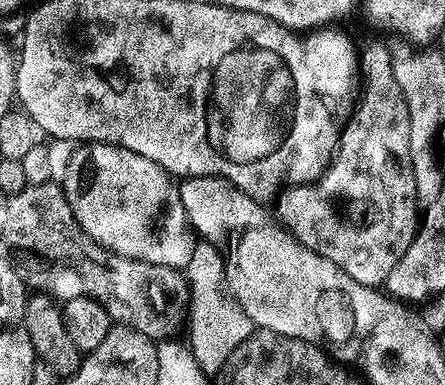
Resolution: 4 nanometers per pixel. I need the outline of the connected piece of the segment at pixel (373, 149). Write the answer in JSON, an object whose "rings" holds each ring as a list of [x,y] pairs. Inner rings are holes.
{"rings":[[[380,45],[370,46],[365,53],[363,50],[358,61],[358,69],[362,74],[362,88],[358,93],[358,104],[340,135],[340,145],[336,148],[336,153],[332,156],[331,163],[328,164],[328,169],[317,181],[285,188],[274,203],[277,213],[275,216],[280,224],[289,233],[296,236],[303,245],[310,247],[310,251],[318,251],[318,255],[330,259],[330,263],[338,263],[338,267],[342,267],[342,271],[346,271],[346,275],[350,275],[350,279],[373,287],[383,286],[387,282],[390,271],[394,271],[394,267],[400,262],[402,255],[406,255],[406,247],[410,247],[418,228],[418,217],[416,221],[418,202],[416,199],[406,199],[406,195],[416,195],[414,167],[410,159],[410,115],[406,111],[402,91],[392,74],[392,59],[393,54],[388,53],[387,49]],[[348,189],[350,189],[350,201],[352,201],[350,205],[354,205],[352,209],[348,209],[348,211],[354,211],[350,215],[352,219],[348,219],[352,223],[350,223],[350,227],[348,227],[348,223],[346,223],[346,227],[338,227],[336,225],[338,219],[334,219],[338,205],[340,205],[338,197],[342,199],[342,195],[344,195],[344,203],[346,203]],[[346,231],[350,231],[352,235],[356,235],[360,239],[362,239],[362,231],[366,235],[370,233],[372,237],[366,237],[364,241],[346,241]]]}

